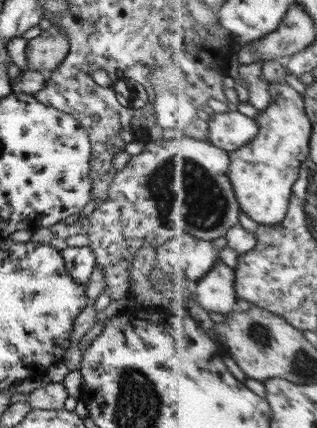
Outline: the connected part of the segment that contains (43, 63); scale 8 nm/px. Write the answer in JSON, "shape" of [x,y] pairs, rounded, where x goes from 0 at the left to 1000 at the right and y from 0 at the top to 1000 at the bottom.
{"shape":[[[167,58],[126,82],[85,93],[79,133],[88,164],[167,166],[218,124],[221,103],[211,82]]]}

